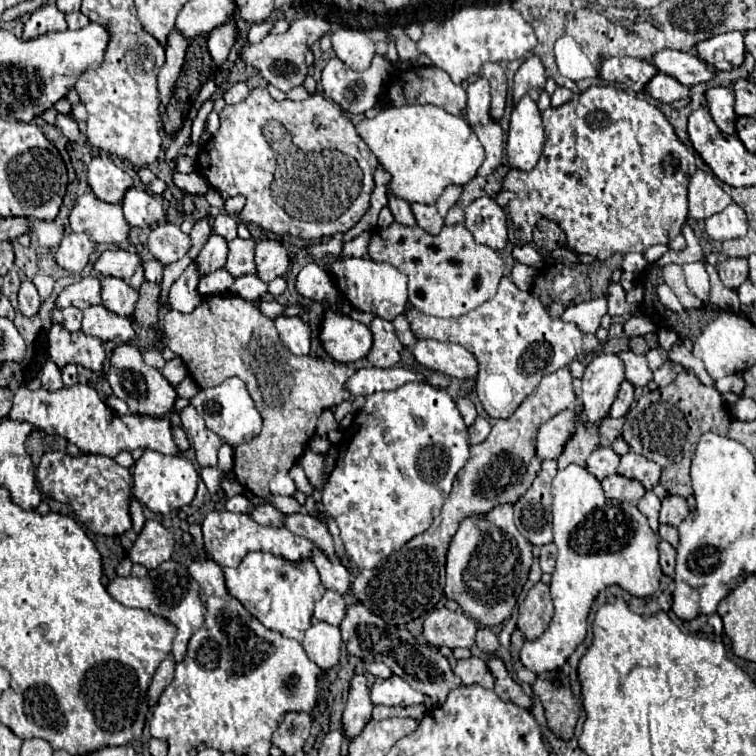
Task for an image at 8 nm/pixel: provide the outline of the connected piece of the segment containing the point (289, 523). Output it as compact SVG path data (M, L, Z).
M292 513L292 515L286 515L284 527L290 529L294 535L314 541L314 545L320 547L326 555L334 555L332 535L328 535L326 525L320 523L318 519L310 517L310 515L302 515L302 513Z

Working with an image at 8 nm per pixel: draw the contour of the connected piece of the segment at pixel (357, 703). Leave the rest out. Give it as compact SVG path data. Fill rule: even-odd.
M356 675L350 683L350 697L344 709L344 719L342 719L342 729L344 735L352 741L358 737L368 721L372 719L372 701L370 701L370 689L366 683L364 675Z

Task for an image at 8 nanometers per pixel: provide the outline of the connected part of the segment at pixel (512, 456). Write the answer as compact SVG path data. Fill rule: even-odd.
M562 367L546 375L510 419L498 419L486 441L470 447L470 459L462 467L462 471L458 471L454 487L440 515L432 521L430 529L410 539L400 551L394 551L388 559L382 559L380 565L372 571L364 569L356 577L356 581L352 583L356 599L390 625L404 625L424 613L430 613L444 593L446 553L460 523L466 517L484 519L496 505L516 503L530 489L540 469L538 457L534 453L536 431L558 411L578 407L580 405L572 391L570 369Z

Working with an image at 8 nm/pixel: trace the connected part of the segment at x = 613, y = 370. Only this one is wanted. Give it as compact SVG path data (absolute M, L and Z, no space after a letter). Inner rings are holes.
M600 353L586 365L582 377L582 405L590 423L600 423L608 415L622 381L624 363L614 353Z

